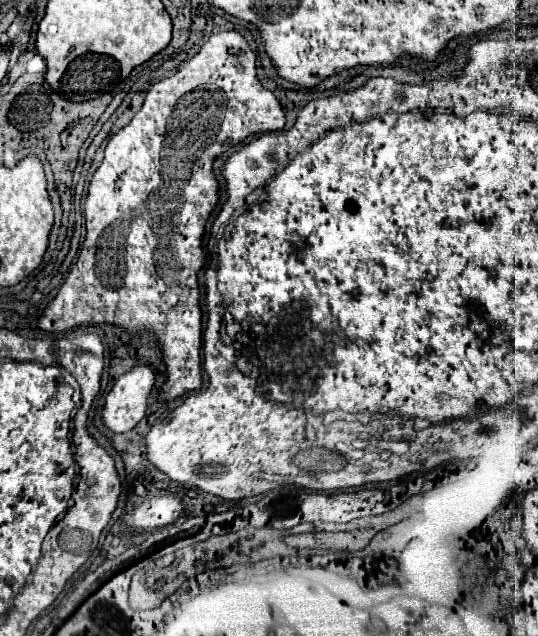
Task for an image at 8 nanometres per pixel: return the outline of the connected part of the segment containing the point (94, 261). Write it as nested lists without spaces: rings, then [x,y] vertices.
[[[222,31],[212,35],[202,49],[188,61],[184,63],[176,75],[172,75],[170,79],[162,79],[158,83],[154,83],[150,87],[150,91],[146,93],[144,105],[142,109],[134,115],[134,119],[120,129],[108,143],[106,147],[106,157],[102,161],[102,165],[96,169],[96,173],[92,175],[90,187],[88,187],[88,195],[86,195],[86,203],[84,203],[84,219],[86,219],[86,239],[82,243],[80,249],[80,257],[74,263],[74,267],[68,273],[68,279],[64,281],[64,285],[60,287],[58,295],[46,305],[42,317],[38,319],[38,329],[42,331],[68,331],[72,327],[90,323],[90,325],[118,325],[124,327],[132,337],[144,335],[144,333],[152,333],[156,337],[156,343],[162,351],[164,357],[164,365],[166,365],[166,383],[160,387],[160,401],[172,401],[182,397],[184,393],[190,391],[198,391],[202,387],[202,309],[200,309],[200,287],[198,287],[198,271],[204,267],[206,263],[206,253],[202,249],[202,237],[204,237],[204,229],[206,229],[206,221],[210,217],[210,213],[214,211],[216,203],[218,203],[218,189],[220,183],[212,173],[212,163],[218,155],[222,155],[226,151],[226,147],[230,145],[238,145],[242,143],[246,137],[250,135],[262,135],[268,131],[280,131],[286,123],[282,105],[278,103],[278,99],[264,89],[258,79],[256,79],[256,55],[252,53],[252,49],[248,47],[246,39],[238,33],[238,31]]]

